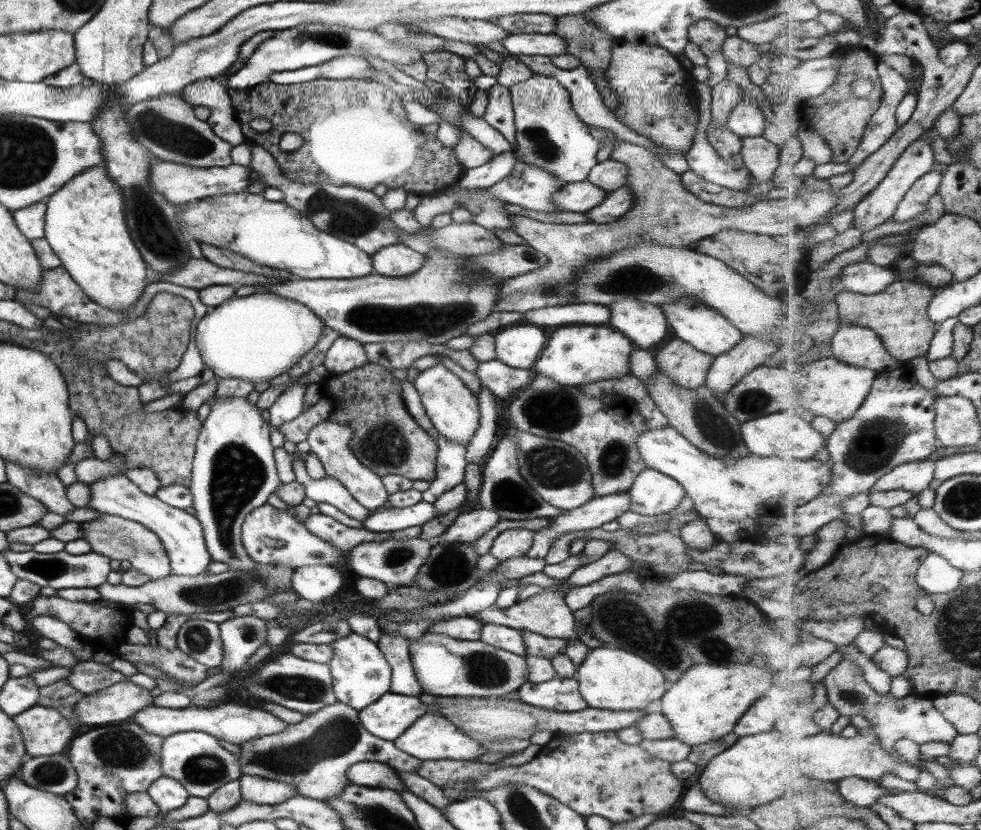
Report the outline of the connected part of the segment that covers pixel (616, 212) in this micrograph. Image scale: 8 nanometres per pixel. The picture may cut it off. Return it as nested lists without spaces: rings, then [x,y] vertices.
[[[621,187],[603,198],[603,202],[599,202],[595,208],[591,208],[585,217],[589,223],[607,224],[619,220],[633,204],[633,195],[629,191],[629,187]]]

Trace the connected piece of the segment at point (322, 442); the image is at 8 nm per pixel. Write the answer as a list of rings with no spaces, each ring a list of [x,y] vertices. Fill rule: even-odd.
[[[327,418],[310,428],[306,436],[310,448],[308,453],[314,454],[319,459],[326,476],[338,480],[361,506],[373,511],[380,508],[384,502],[388,502],[388,494],[381,482],[381,477],[371,472],[370,468],[365,468],[351,453],[348,445],[351,435],[350,426]]]

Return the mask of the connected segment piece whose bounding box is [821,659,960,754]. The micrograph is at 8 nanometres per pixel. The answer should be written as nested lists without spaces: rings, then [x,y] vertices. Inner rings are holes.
[[[842,659],[829,675],[821,682],[827,692],[828,700],[842,716],[865,716],[872,724],[875,734],[879,734],[883,746],[891,753],[897,740],[911,739],[918,745],[928,742],[951,743],[960,733],[955,726],[939,712],[931,696],[909,694],[903,698],[893,698],[891,694],[881,695],[873,690],[869,682],[863,677],[861,667],[849,659]]]

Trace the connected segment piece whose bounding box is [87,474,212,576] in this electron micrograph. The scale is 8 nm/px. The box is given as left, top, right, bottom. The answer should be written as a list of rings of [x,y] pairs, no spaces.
[[[124,474],[106,476],[87,486],[90,490],[89,508],[102,514],[137,522],[157,535],[168,558],[171,575],[201,575],[207,564],[212,561],[204,543],[202,528],[193,515],[141,492]]]

